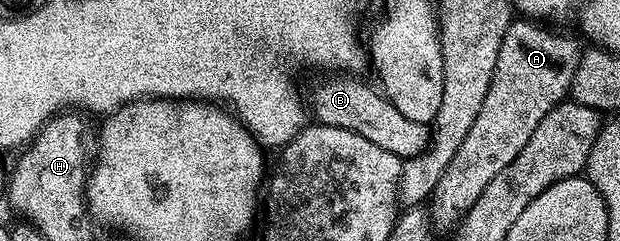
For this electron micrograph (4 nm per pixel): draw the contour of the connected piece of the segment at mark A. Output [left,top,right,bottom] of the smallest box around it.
[428,18,580,225]

